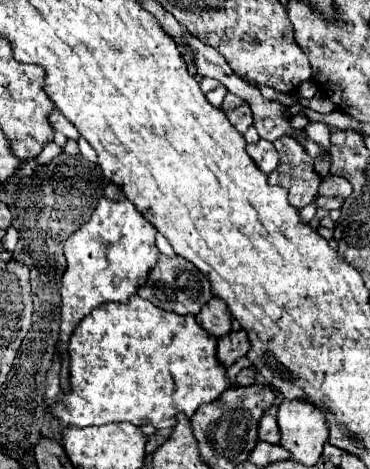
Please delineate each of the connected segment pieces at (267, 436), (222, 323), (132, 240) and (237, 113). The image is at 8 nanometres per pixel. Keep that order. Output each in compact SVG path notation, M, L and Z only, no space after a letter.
M264 415L260 419L260 429L258 429L258 439L266 443L278 443L280 433L278 433L278 423L272 415Z
M212 297L212 301L208 301L208 305L204 305L204 309L196 315L196 321L208 331L208 335L212 335L216 339L224 337L224 333L230 331L228 311L224 309L224 303L216 297Z
M108 183L92 217L76 229L64 243L64 255L68 261L62 277L62 325L58 351L66 353L68 339L74 327L98 305L106 301L126 303L144 285L144 275L156 265L160 251L156 247L156 227L128 201L122 189Z
M248 105L224 110L224 112L228 115L228 119L232 121L232 125L236 127L238 133L246 133L246 129L252 125L252 111L248 109Z

